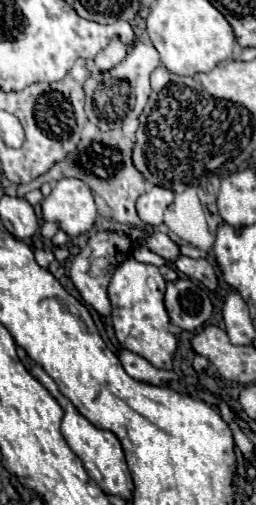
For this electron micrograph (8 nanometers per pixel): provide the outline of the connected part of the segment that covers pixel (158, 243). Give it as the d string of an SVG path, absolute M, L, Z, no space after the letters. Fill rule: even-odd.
M154 233L154 235L148 235L144 241L136 241L136 247L148 247L152 249L154 253L158 253L160 257L164 257L166 261L176 261L176 257L180 257L180 249L176 247L176 243L164 235L164 233Z

